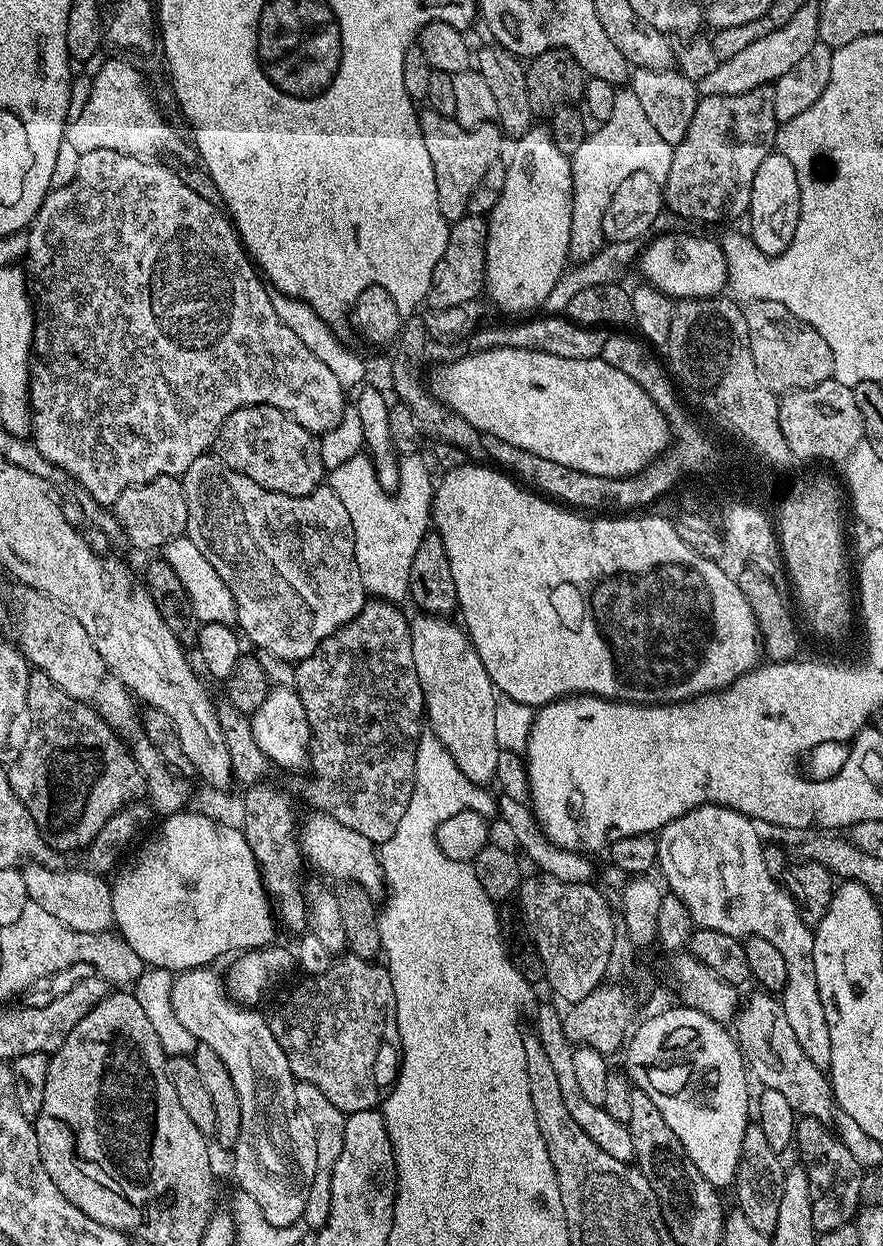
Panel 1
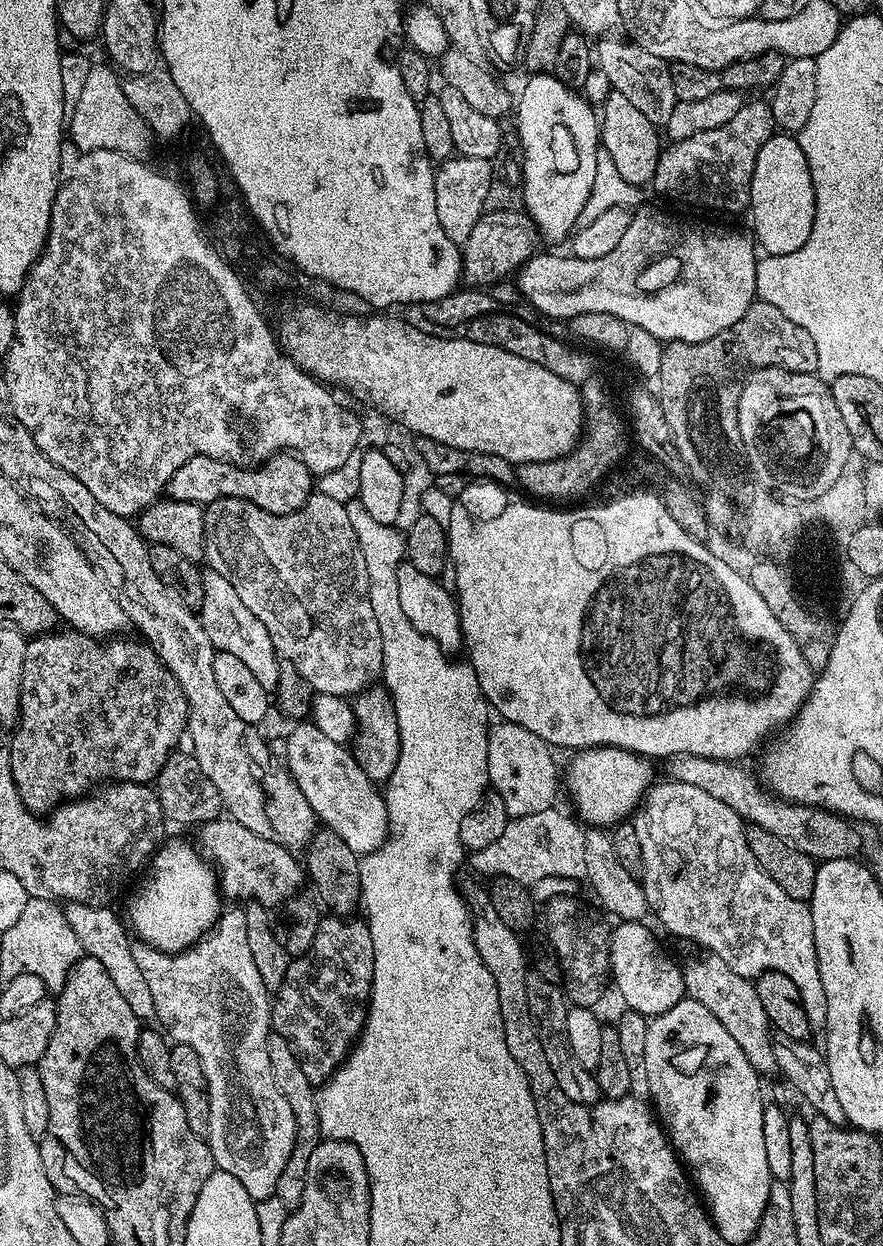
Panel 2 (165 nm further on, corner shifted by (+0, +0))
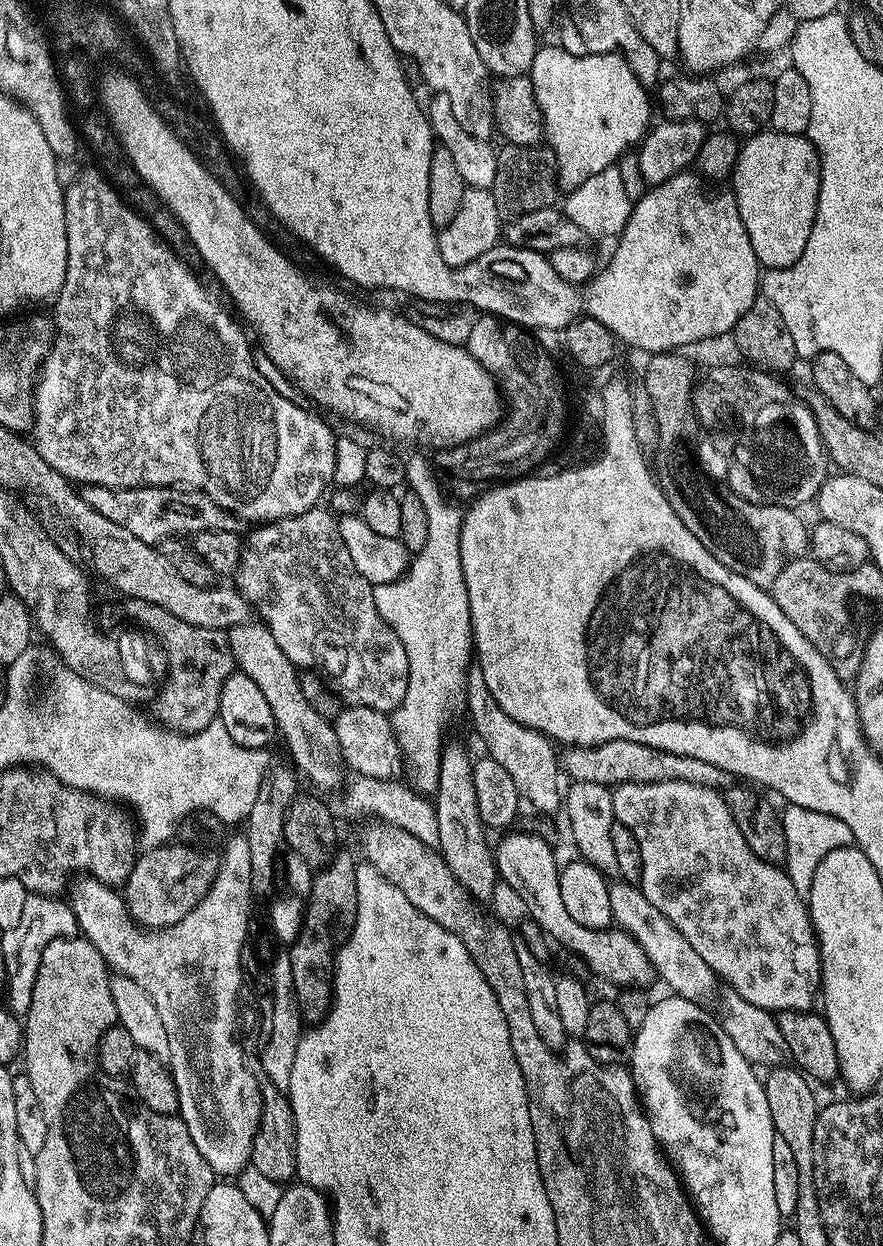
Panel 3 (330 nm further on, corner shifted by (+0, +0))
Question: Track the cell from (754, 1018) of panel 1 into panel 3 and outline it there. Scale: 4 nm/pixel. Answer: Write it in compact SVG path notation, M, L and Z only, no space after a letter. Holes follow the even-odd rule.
M612 882L609 883L608 888L610 910L615 927L622 932L630 933L634 942L638 942L638 946L642 946L642 950L646 950L646 958L650 958L653 973L659 979L660 976L664 979L669 993L687 1000L704 1002L712 991L714 991L713 993L717 991L716 973L710 970L710 966L706 966L706 961L698 955L698 950L694 950L694 946L690 946L690 942L686 942L686 938L682 938L682 930L678 930L674 926L674 922L670 922L670 918L666 918L666 914L662 914L658 910L658 906L654 906L654 902L650 902L637 885Z

